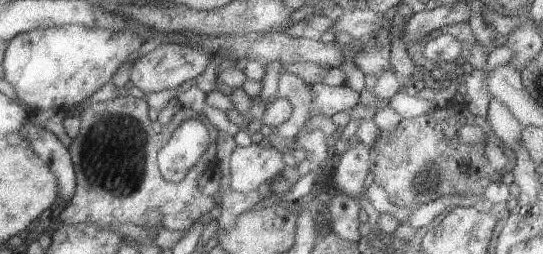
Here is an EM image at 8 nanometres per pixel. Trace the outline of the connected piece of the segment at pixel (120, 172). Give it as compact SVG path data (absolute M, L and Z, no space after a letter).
M117 96L114 100L104 100L91 104L79 115L82 119L82 128L79 137L70 145L72 160L77 165L79 173L79 187L74 199L68 203L62 211L61 219L65 224L76 224L87 222L97 224L101 228L110 228L114 223L132 223L135 225L146 225L148 213L153 208L158 208L163 214L160 228L169 231L170 229L181 230L193 227L193 223L204 213L211 211L217 205L215 199L207 195L200 188L200 177L204 174L209 164L218 166L217 161L217 127L207 125L211 131L211 147L201 156L201 159L190 169L183 181L174 183L166 180L158 162L158 155L161 149L169 143L173 132L185 121L191 118L198 118L198 113L189 107L181 107L173 113L169 123L164 125L164 131L157 133L154 130L153 122L149 117L149 105L143 98L132 96Z

